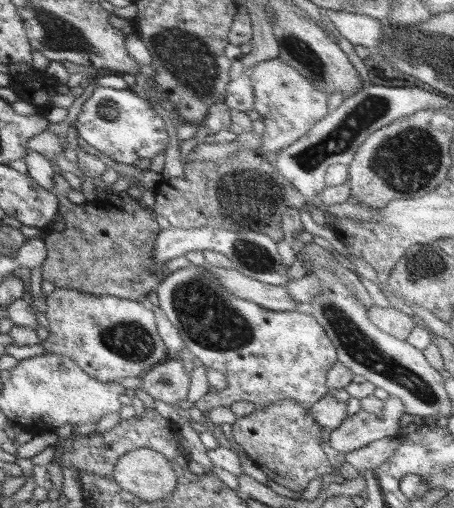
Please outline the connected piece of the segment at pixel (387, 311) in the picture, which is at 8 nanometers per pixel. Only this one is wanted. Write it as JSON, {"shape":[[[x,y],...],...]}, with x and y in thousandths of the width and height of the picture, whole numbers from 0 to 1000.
{"shape":[[[824,602],[806,606],[806,630],[837,654],[846,654],[859,665],[872,669],[894,669],[894,661],[907,654],[912,634],[899,626],[899,618],[890,610],[868,610],[863,606],[837,606]]]}

